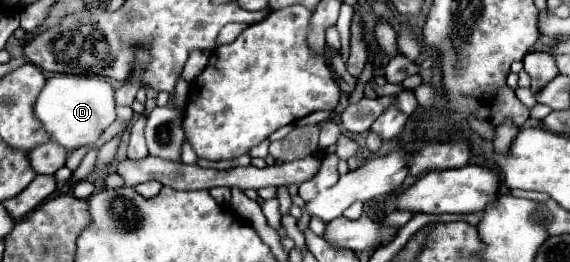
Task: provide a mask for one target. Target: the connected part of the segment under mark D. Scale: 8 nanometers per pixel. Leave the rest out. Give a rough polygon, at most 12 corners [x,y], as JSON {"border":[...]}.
{"border":[[52,75],[34,113],[74,151],[116,121],[104,77]]}

